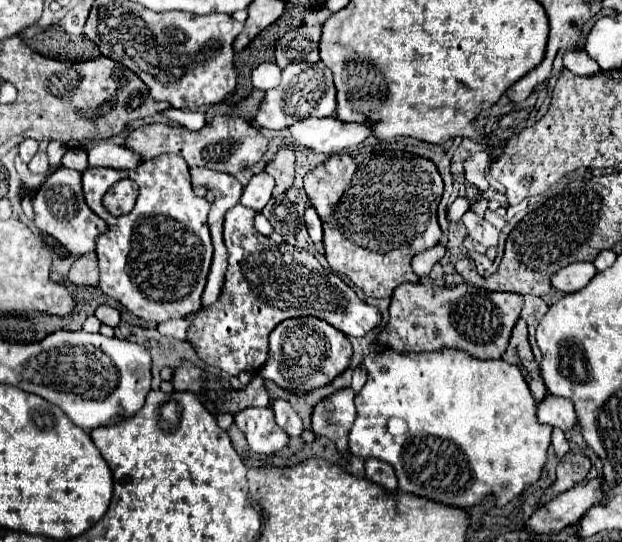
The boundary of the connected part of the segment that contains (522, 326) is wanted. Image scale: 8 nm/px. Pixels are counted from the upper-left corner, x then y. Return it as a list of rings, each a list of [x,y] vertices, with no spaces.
[[[519,318],[519,322],[513,328],[511,340],[509,340],[509,348],[503,354],[503,360],[509,364],[517,364],[525,370],[527,374],[527,384],[531,388],[531,394],[537,402],[541,402],[547,394],[547,388],[541,380],[541,370],[539,364],[533,358],[531,346],[529,346],[529,332],[527,332],[527,322],[523,318]]]

